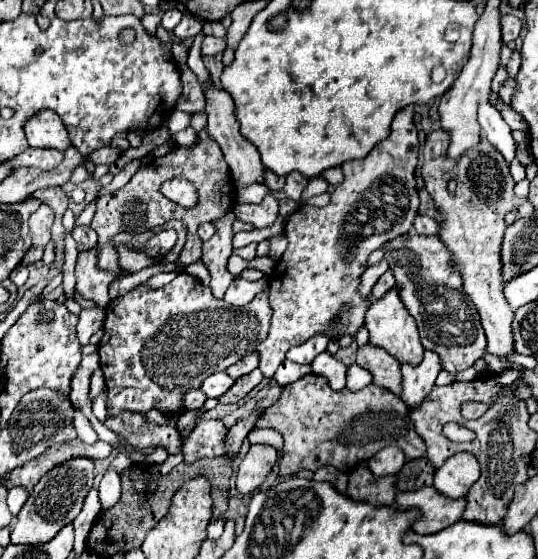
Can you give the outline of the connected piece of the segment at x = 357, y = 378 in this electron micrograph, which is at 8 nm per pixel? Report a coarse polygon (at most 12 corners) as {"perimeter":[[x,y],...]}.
{"perimeter":[[358,365],[348,369],[348,389],[370,385],[370,375]]}

